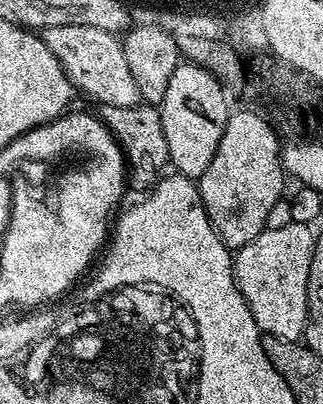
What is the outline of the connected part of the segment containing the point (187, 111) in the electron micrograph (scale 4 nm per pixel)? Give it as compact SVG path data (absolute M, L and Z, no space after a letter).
M180 62L169 77L165 98L158 104L161 114L161 130L165 130L165 146L170 167L180 176L199 181L201 174L209 170L221 134L225 134L225 122L229 115L224 85L200 64Z

